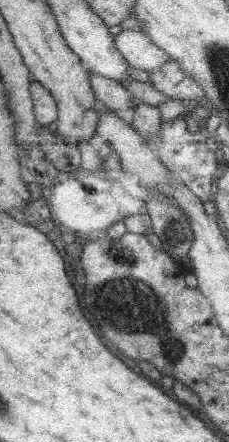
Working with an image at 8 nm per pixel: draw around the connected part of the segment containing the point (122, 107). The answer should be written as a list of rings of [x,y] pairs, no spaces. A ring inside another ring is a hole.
[[[86,68],[86,73],[88,74],[89,87],[94,92],[97,102],[101,102],[103,108],[107,107],[115,114],[130,121],[133,96],[125,91],[118,82],[110,78],[95,74],[88,68]]]

